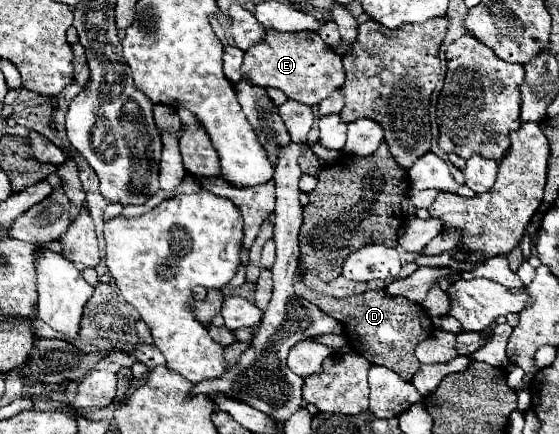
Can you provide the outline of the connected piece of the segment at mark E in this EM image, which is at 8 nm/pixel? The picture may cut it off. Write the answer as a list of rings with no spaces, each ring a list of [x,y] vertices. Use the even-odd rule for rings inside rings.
[[[266,30],[266,38],[244,52],[242,76],[252,84],[266,88],[280,88],[288,98],[308,106],[316,106],[344,84],[342,58],[312,32],[276,32]]]

